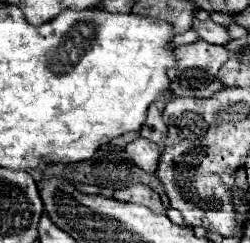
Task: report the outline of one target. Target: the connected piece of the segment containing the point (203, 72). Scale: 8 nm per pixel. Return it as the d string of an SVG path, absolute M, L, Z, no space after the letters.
M197 40L193 44L177 48L175 58L175 66L167 70L167 76L171 80L169 90L175 96L209 98L223 88L223 84L217 80L221 64L229 58L223 46Z

